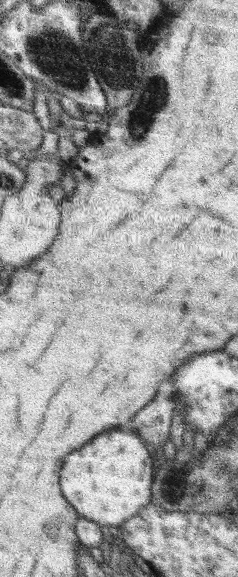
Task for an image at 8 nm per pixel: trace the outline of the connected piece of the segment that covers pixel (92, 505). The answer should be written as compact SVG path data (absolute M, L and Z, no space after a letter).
M128 426L118 427L96 436L85 449L69 453L65 469L61 469L61 489L81 517L117 529L125 520L137 515L152 501L155 480L153 459L139 437Z

